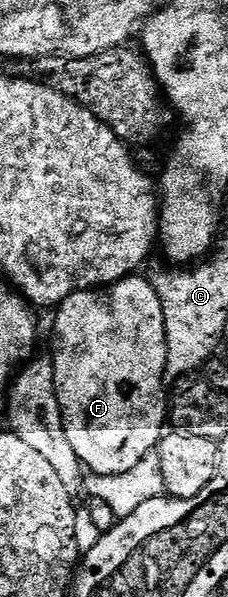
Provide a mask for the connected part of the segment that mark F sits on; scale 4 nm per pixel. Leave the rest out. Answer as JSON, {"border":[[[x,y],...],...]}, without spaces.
{"border":[[[131,275],[122,281],[117,281],[115,285],[109,287],[82,289],[79,293],[74,293],[68,299],[64,299],[62,304],[57,306],[55,313],[58,314],[54,317],[54,366],[52,366],[52,372],[54,374],[56,395],[58,396],[60,411],[62,412],[62,426],[66,432],[68,443],[72,443],[72,451],[76,451],[79,462],[81,462],[90,473],[95,473],[96,475],[124,475],[124,471],[132,471],[132,467],[136,467],[136,463],[140,463],[140,459],[144,459],[148,454],[155,452],[158,442],[161,441],[164,436],[162,424],[165,426],[168,421],[168,405],[164,400],[164,393],[162,397],[162,385],[164,386],[164,378],[166,376],[166,328],[164,327],[164,307],[160,303],[160,295],[156,295],[153,284],[151,284],[147,278],[145,281],[145,279],[142,278],[142,275]]]}

